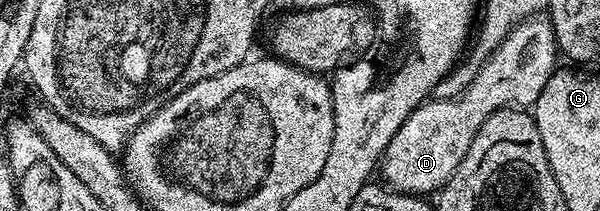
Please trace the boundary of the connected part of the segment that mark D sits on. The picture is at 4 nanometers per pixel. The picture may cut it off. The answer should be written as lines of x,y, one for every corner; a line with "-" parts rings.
528,19
516,25
490,57
480,64
483,66
475,82
460,97
451,97
448,101
428,99
407,116
383,152
382,180
401,193
431,195
442,189
453,171
457,171
461,159
465,159
481,123
485,123
489,115
508,108
512,103
519,107
534,106
557,68
555,57
555,29
550,20

